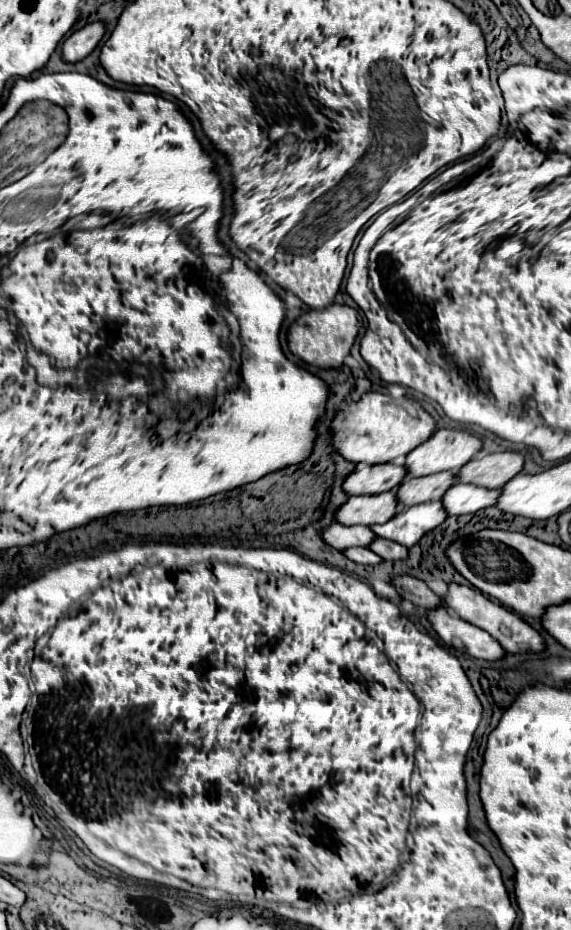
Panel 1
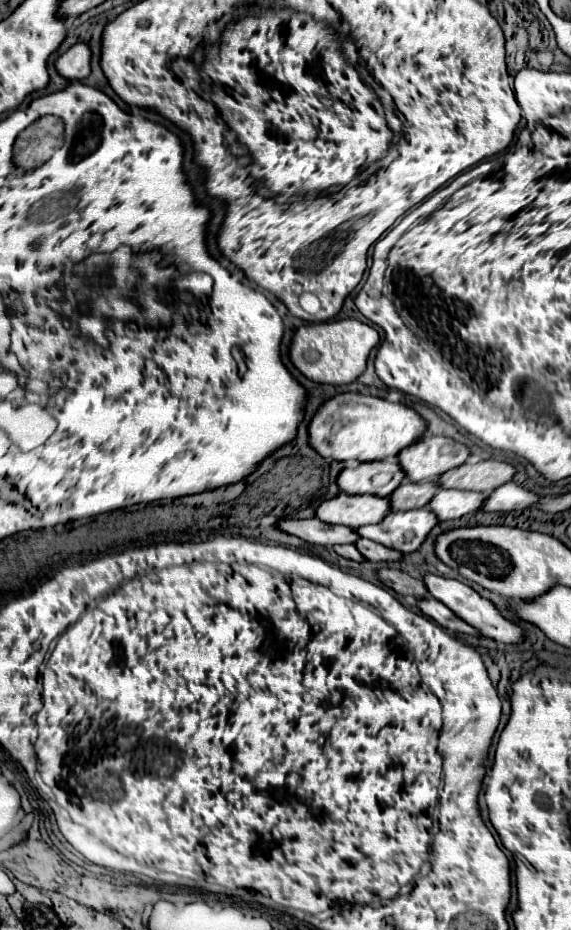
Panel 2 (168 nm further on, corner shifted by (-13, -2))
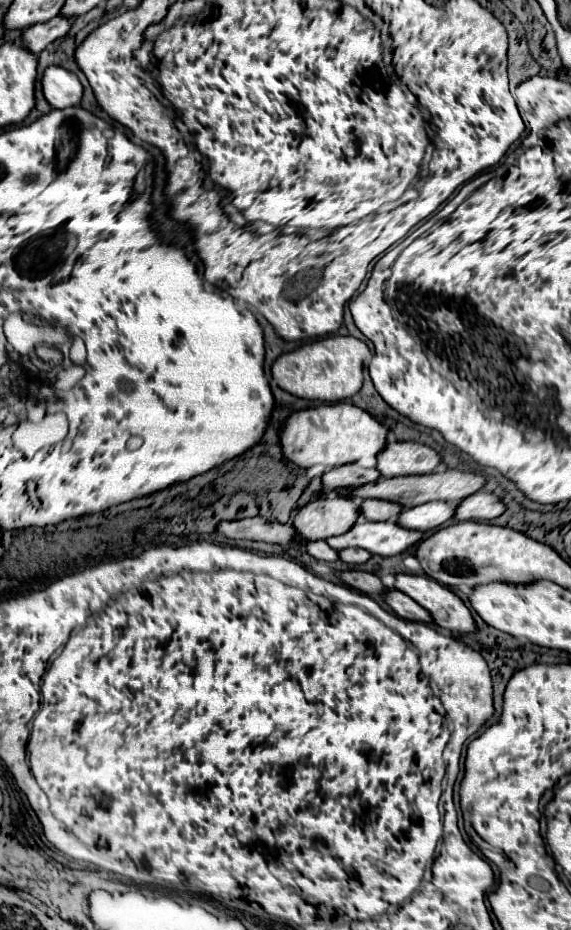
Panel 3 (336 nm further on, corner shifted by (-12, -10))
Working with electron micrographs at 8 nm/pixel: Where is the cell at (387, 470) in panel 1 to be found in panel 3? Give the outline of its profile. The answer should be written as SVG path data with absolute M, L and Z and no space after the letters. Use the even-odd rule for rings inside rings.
M350 464L350 466L340 466L332 472L326 472L322 476L322 484L324 488L328 486L328 490L354 490L366 484L374 484L380 480L380 472L378 470L368 470L362 468L358 464Z

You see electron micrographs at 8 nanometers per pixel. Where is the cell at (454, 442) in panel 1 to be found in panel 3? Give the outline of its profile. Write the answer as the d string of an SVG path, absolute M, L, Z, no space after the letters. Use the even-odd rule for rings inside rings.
M390 442L378 454L378 470L384 478L422 476L434 472L442 464L442 456L420 442Z

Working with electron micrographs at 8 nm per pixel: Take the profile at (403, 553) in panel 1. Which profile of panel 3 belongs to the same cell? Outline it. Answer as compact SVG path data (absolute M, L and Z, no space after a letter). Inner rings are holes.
M348 548L348 550L340 550L338 554L340 554L340 560L346 564L364 564L372 558L372 554L362 548Z

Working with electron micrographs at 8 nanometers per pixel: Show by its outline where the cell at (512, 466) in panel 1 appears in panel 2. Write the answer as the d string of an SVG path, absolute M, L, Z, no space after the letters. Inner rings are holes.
M483 460L479 464L461 464L455 470L439 476L439 488L455 488L455 490L473 490L481 494L489 494L497 486L509 482L515 474L515 468L507 462L499 460Z

